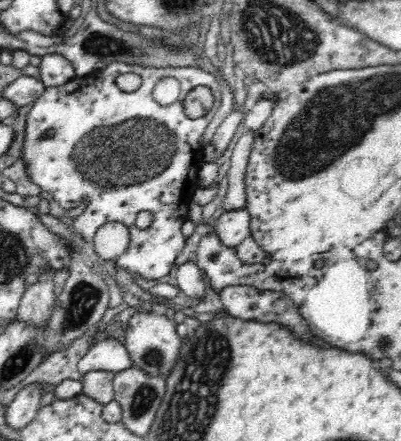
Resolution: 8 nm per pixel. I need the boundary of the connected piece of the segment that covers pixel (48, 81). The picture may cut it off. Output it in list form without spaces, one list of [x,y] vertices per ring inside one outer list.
[[[50,52],[40,56],[39,81],[45,89],[62,86],[76,75],[71,61],[65,55]]]

